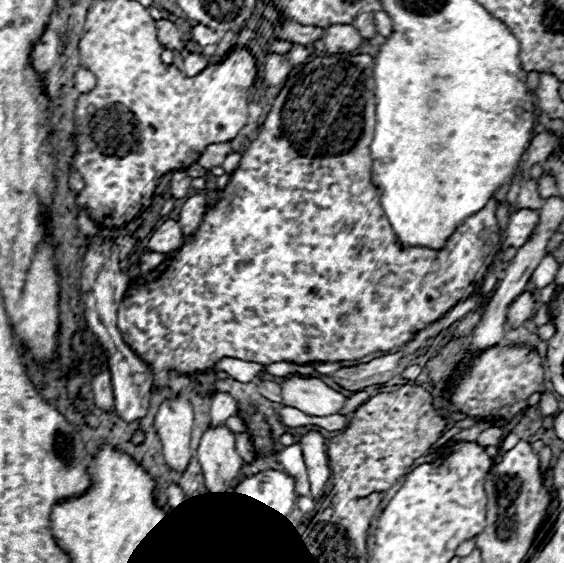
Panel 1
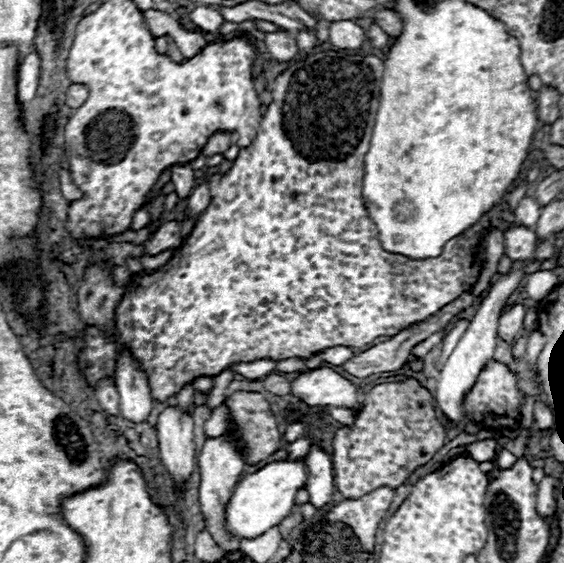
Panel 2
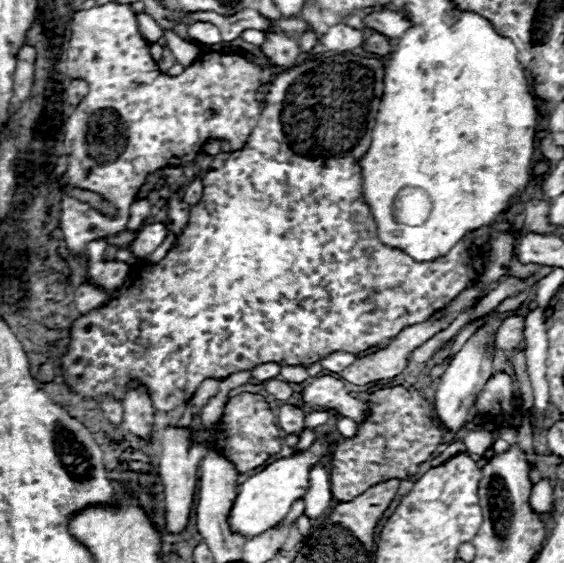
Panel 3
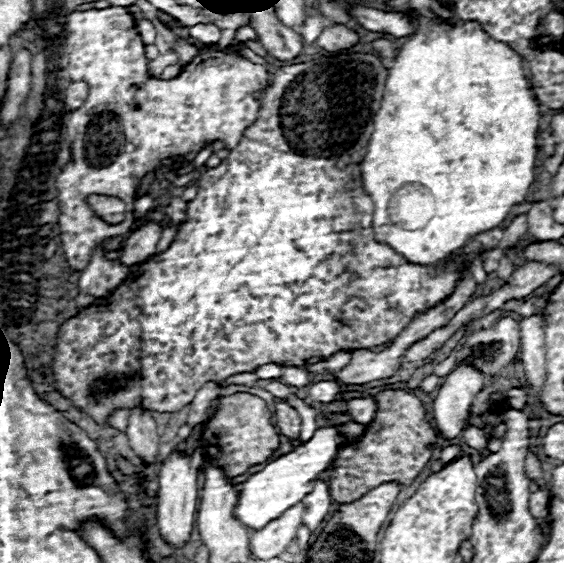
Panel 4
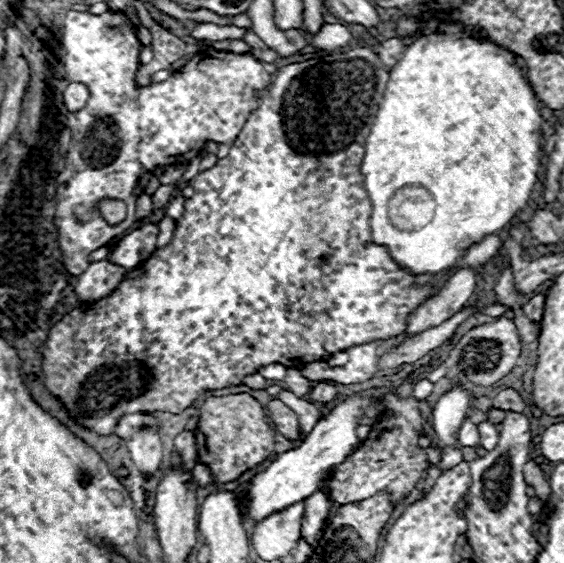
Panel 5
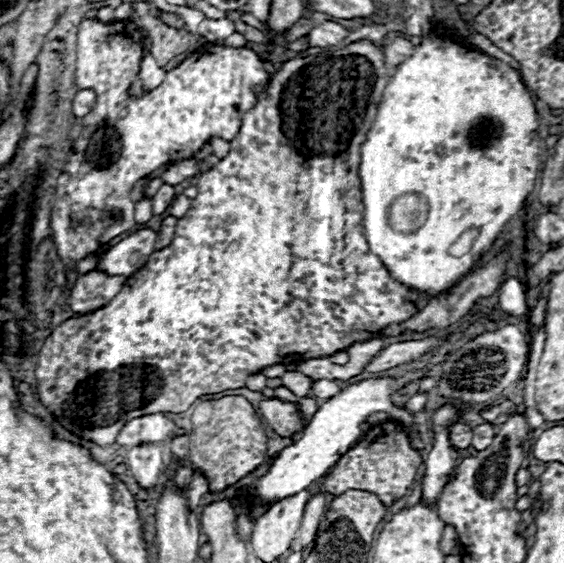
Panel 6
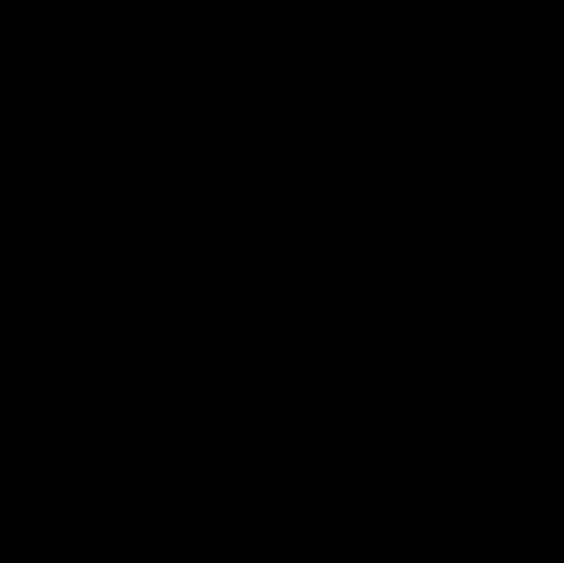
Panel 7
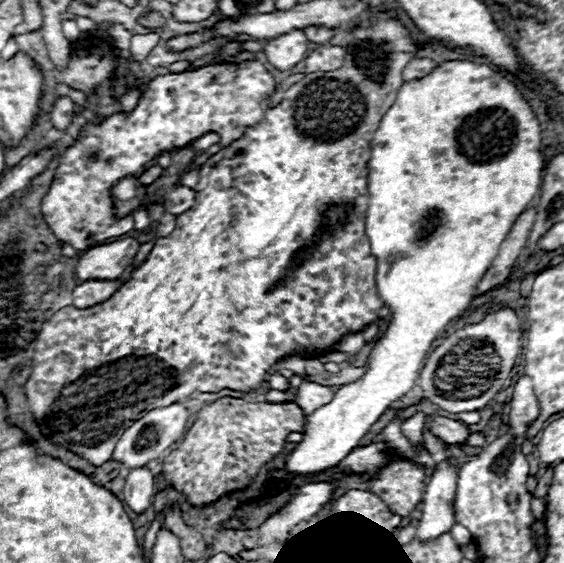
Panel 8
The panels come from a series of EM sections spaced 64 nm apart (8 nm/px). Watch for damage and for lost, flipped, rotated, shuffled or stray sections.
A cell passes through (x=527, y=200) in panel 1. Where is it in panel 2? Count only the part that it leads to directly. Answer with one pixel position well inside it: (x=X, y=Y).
(x=527, y=213)

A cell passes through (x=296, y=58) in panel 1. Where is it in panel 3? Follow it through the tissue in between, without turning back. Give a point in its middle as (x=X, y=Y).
(x=307, y=41)

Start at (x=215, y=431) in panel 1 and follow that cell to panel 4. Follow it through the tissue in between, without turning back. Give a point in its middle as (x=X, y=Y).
(x=227, y=540)

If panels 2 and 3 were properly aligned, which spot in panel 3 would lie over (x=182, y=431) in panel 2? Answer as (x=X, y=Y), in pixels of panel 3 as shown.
(x=185, y=435)

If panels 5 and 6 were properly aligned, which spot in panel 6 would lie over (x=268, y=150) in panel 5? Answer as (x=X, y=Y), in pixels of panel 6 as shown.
(x=269, y=154)

